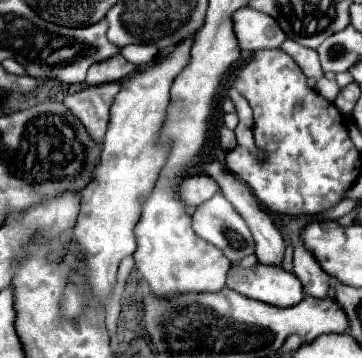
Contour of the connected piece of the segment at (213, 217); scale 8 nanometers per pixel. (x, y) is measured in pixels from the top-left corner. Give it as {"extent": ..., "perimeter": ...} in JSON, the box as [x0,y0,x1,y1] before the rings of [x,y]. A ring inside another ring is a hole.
{"extent":[193,194,255,262],"perimeter":[[[215,194],[193,214],[193,230],[203,240],[217,246],[231,262],[253,254],[255,242],[251,232],[223,194]]]}

